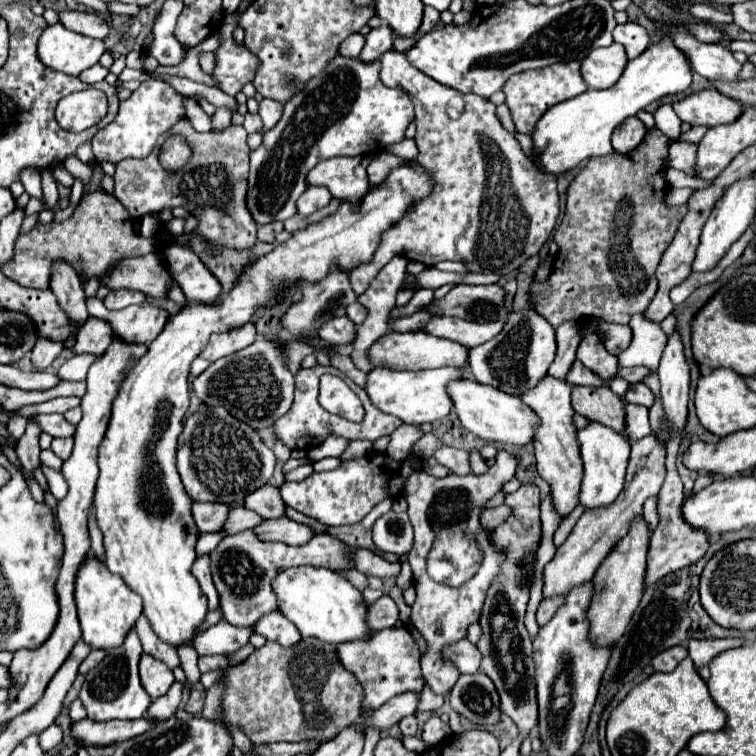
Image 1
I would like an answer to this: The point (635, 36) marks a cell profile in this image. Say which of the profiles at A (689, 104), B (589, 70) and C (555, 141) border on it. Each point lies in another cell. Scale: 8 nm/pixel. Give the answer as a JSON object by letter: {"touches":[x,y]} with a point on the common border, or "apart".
{"A":"apart","B":{"touches":[623,48]},"C":{"touches":[641,53]}}

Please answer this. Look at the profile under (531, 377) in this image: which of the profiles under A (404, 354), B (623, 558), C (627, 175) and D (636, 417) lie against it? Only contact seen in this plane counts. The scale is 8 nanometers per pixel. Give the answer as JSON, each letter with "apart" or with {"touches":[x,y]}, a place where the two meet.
{"A":{"touches":[467,359]},"B":"apart","C":{"touches":[545,318]},"D":"apart"}

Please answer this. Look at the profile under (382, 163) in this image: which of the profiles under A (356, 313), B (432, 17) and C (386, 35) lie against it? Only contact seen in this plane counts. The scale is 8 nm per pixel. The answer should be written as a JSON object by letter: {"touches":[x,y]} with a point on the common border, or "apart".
{"A":"apart","B":"apart","C":"apart"}

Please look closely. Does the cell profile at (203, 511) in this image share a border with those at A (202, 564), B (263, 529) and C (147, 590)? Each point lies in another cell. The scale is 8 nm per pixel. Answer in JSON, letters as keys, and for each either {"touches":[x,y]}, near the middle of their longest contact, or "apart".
{"A":"apart","B":"apart","C":{"touches":[194,518]}}

